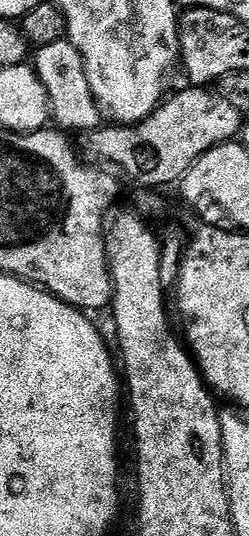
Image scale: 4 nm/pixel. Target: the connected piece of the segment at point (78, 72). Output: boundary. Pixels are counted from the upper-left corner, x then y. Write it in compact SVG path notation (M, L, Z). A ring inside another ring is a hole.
M65 39L58 43L39 46L35 53L34 68L38 79L42 79L42 87L46 87L46 95L50 99L51 120L64 131L101 128L102 114L90 91L90 83L86 79L86 71L78 47L74 47L71 41Z

